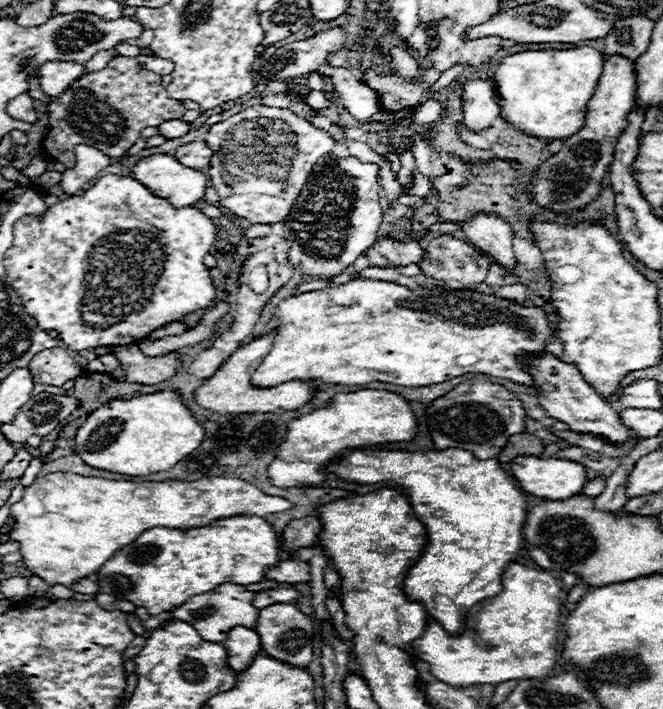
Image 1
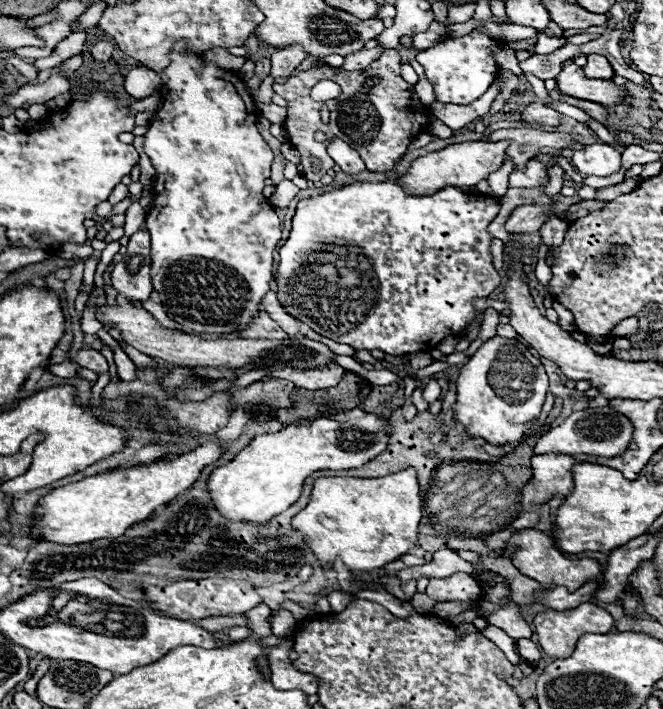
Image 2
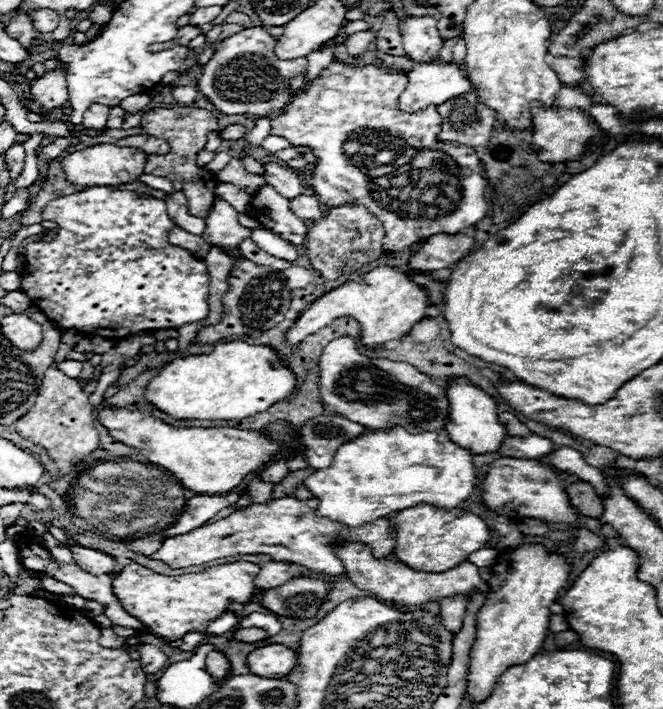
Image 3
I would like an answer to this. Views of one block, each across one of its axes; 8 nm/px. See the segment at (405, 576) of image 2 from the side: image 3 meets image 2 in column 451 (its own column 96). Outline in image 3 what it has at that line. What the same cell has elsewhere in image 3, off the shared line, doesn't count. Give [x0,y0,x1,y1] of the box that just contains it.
[70,546,114,576]

